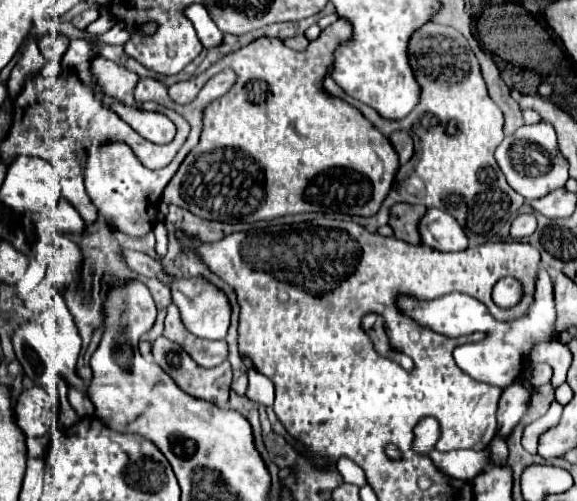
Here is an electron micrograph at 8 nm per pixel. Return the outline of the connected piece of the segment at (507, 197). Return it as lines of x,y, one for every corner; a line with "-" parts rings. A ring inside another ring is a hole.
427,23
425,27
421,27
411,37
409,57
411,57
415,77
423,89
419,105
405,119
397,121
397,123
383,119
381,123
375,121
373,125
377,129
381,129
381,133
385,133
385,135
391,135
391,131
395,131
395,129
407,129
409,133
413,133
413,137
419,143
415,143
413,159
399,169
393,189
389,191
383,205
393,207
397,203
411,203
411,205
443,209
459,221
459,225
463,227
463,231
467,233
467,237
473,245
487,243
499,233
499,229
507,221
517,217
519,209
525,203
525,199
507,185
507,181
493,157
495,149
503,141
503,121
505,121
503,113
491,101
491,97
487,93
485,81
481,77
479,61
477,61
475,53
471,51
467,39
463,35
459,35
459,31
455,31
453,27
437,25
437,23

